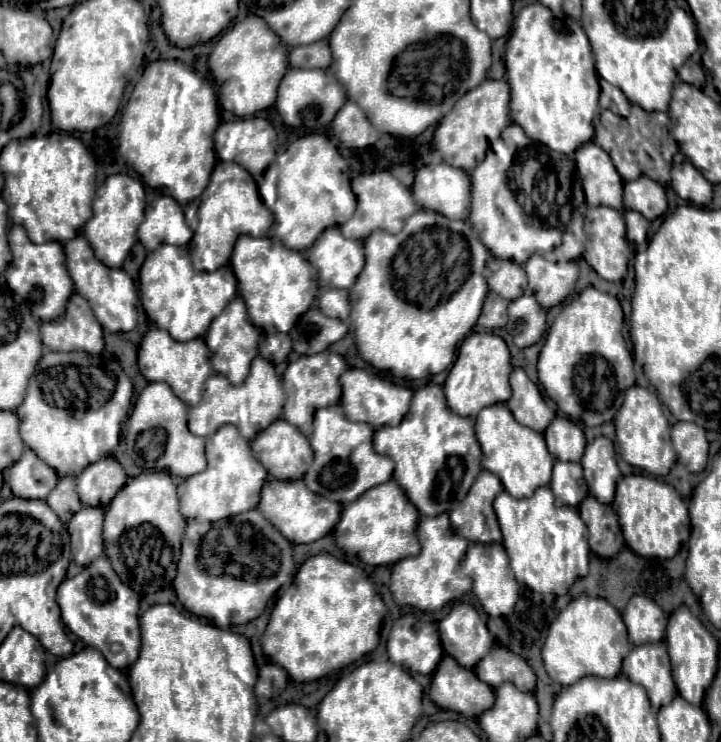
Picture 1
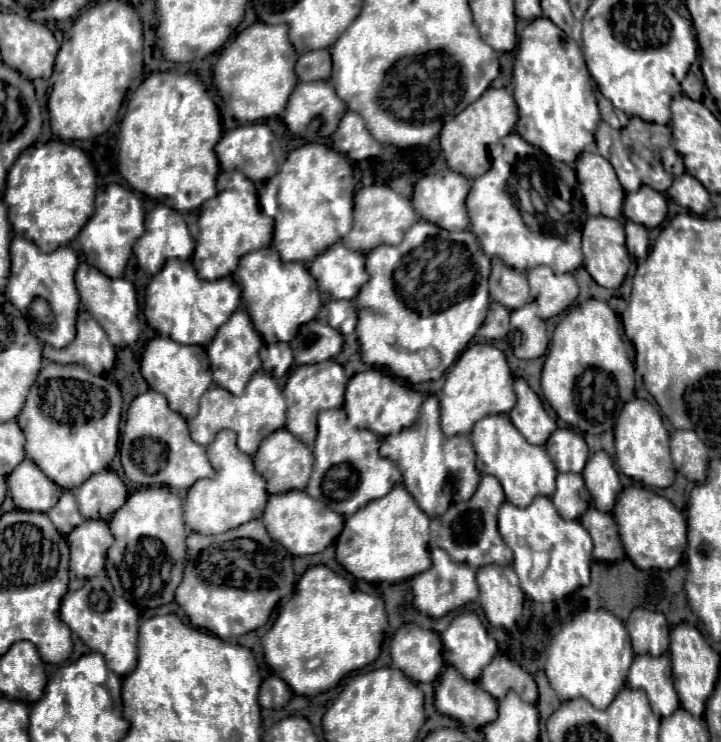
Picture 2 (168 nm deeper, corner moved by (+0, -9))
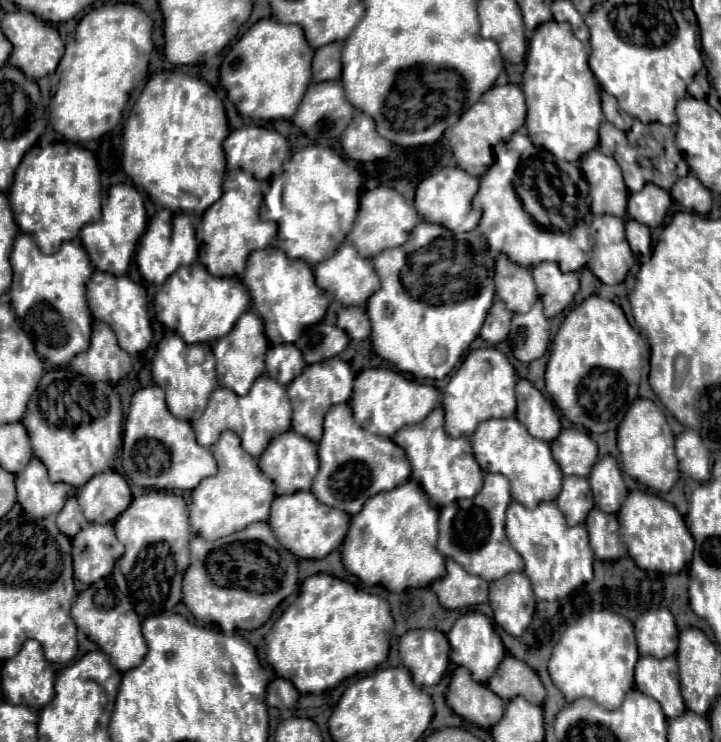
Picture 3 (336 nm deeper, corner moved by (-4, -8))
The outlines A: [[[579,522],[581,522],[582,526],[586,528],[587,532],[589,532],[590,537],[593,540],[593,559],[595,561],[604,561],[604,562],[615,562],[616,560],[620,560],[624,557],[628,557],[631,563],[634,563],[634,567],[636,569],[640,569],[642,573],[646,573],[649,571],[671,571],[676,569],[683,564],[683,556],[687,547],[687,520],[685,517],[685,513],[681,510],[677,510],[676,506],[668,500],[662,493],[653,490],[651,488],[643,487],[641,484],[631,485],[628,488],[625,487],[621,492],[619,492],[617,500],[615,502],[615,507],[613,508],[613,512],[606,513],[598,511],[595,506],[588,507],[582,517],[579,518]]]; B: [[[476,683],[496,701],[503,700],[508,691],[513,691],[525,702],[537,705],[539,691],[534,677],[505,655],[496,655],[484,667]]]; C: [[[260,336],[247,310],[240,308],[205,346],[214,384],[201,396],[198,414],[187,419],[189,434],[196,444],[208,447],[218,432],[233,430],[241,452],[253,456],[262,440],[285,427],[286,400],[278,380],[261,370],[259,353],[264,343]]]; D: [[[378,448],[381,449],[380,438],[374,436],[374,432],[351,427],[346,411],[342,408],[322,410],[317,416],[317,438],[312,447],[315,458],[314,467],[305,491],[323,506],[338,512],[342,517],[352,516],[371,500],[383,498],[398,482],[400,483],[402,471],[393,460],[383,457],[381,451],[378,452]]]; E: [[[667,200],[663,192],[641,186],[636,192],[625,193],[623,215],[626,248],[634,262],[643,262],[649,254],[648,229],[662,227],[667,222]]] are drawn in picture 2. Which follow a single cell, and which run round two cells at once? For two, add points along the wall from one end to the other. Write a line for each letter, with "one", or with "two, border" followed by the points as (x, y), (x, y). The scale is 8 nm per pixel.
A: two, border (611, 513), (616, 522), (617, 533), (625, 556)
B: one
C: two, border (260, 369), (247, 381), (245, 388), (239, 395), (235, 395), (227, 389), (214, 384)
D: one
E: two, border (624, 220), (629, 219), (632, 222), (640, 223), (647, 229)

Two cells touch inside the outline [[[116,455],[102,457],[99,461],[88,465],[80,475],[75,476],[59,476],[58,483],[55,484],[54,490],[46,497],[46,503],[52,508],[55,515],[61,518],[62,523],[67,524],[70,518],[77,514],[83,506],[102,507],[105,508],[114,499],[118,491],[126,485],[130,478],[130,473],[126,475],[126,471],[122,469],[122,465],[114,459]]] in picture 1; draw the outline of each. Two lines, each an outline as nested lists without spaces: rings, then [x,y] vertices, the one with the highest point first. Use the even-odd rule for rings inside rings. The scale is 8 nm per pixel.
[[[116,455],[102,457],[76,477],[77,494],[83,506],[105,508],[126,485],[130,473],[126,475],[115,457]]]
[[[59,476],[54,490],[50,491],[45,500],[55,515],[61,518],[62,523],[67,524],[70,518],[83,507],[77,494],[77,478]]]

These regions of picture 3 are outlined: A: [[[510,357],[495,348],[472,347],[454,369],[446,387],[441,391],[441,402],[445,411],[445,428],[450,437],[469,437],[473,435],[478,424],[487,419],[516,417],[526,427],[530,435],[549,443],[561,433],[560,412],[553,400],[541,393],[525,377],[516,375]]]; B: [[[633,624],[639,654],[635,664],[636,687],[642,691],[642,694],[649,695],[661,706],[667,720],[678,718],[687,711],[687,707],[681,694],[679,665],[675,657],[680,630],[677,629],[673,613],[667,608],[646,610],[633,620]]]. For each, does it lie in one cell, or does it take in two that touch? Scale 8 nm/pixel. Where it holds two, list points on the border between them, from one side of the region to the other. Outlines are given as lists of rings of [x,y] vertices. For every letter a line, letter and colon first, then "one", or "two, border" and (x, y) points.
A: two, border (520, 376), (514, 387), (516, 398), (515, 415)
B: two, border (674, 655), (670, 654), (661, 658), (650, 655), (639, 656)

